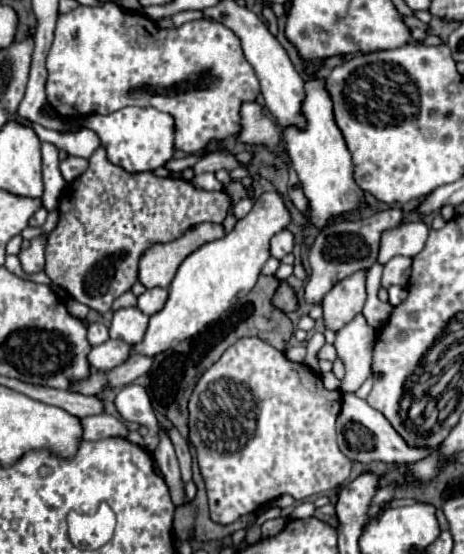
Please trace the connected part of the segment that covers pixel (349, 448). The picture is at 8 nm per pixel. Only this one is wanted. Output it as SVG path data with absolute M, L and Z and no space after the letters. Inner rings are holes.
M343 395L341 413L337 417L337 443L343 455L347 455L351 461L385 461L385 463L403 463L411 465L425 457L429 457L439 447L411 447L407 441L389 425L389 421L377 413L377 409L369 407L365 399L359 399L357 395Z

